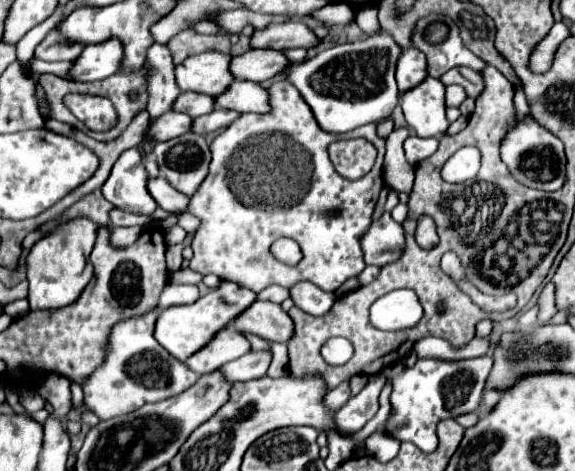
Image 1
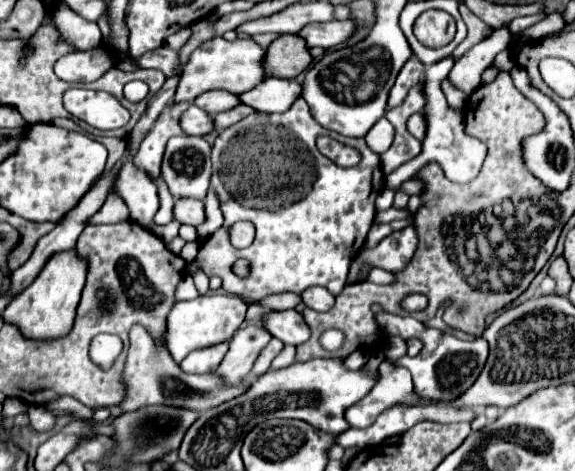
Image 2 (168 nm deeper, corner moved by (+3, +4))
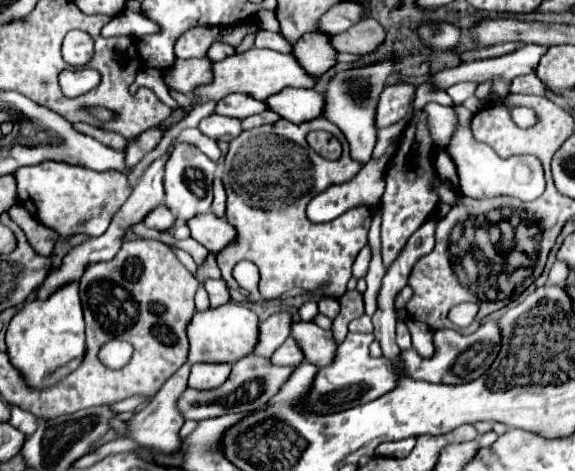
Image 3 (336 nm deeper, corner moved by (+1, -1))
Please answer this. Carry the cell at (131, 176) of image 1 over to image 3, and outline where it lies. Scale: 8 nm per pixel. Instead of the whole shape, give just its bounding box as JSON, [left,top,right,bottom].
[144,206,174,230]

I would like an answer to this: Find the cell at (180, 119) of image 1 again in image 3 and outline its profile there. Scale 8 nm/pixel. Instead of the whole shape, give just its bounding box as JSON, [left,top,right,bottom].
[198,114,242,142]

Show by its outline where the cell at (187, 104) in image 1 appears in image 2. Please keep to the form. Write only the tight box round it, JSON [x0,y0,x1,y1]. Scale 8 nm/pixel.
[194,91,240,113]

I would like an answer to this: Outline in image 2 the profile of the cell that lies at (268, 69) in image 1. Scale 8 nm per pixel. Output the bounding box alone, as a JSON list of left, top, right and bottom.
[264,35,312,79]

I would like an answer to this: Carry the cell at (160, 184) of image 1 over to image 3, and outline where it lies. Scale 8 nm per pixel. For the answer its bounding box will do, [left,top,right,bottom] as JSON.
[188,212,236,252]

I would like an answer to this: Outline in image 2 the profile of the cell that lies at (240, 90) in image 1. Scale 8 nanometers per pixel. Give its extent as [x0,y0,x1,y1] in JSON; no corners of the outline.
[242,77,302,113]

